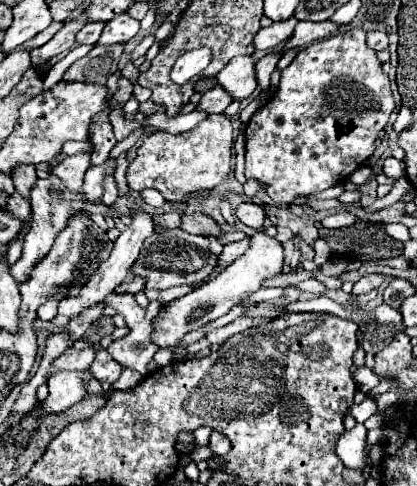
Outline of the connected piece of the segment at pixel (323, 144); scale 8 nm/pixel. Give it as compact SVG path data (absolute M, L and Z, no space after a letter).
M351 29L301 49L291 65L281 71L279 89L257 109L245 127L245 177L265 185L277 205L291 205L297 197L309 197L343 183L355 169L367 163L375 141L385 129L395 101L389 79L377 61L375 51L365 43L367 33Z

